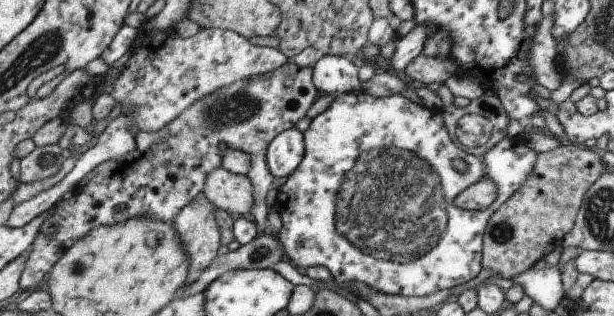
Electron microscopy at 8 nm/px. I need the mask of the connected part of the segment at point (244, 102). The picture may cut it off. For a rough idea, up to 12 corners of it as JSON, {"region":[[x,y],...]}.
{"region":[[287,59],[191,103],[54,204],[22,274],[35,291],[91,229],[165,222],[225,148],[249,157],[267,232],[267,145],[319,95]]}

